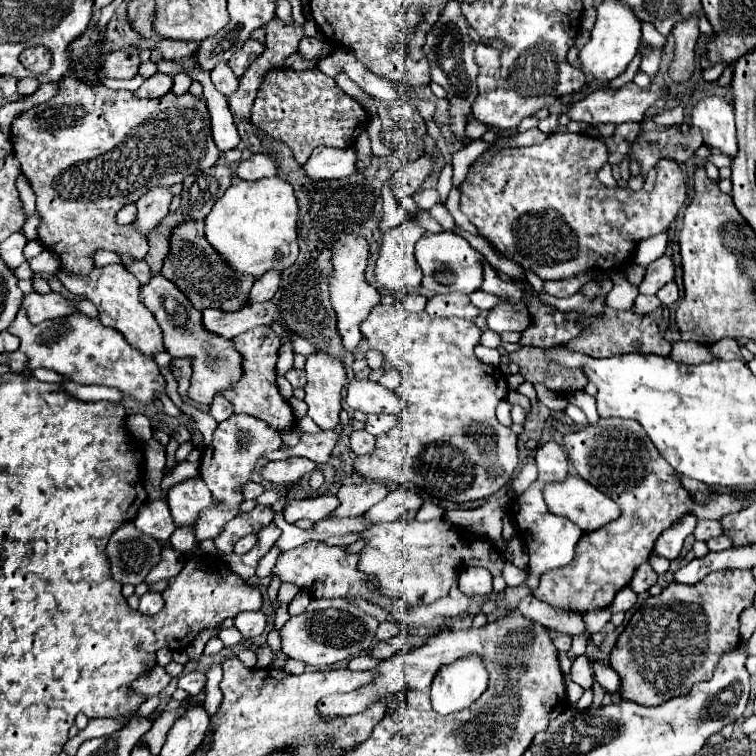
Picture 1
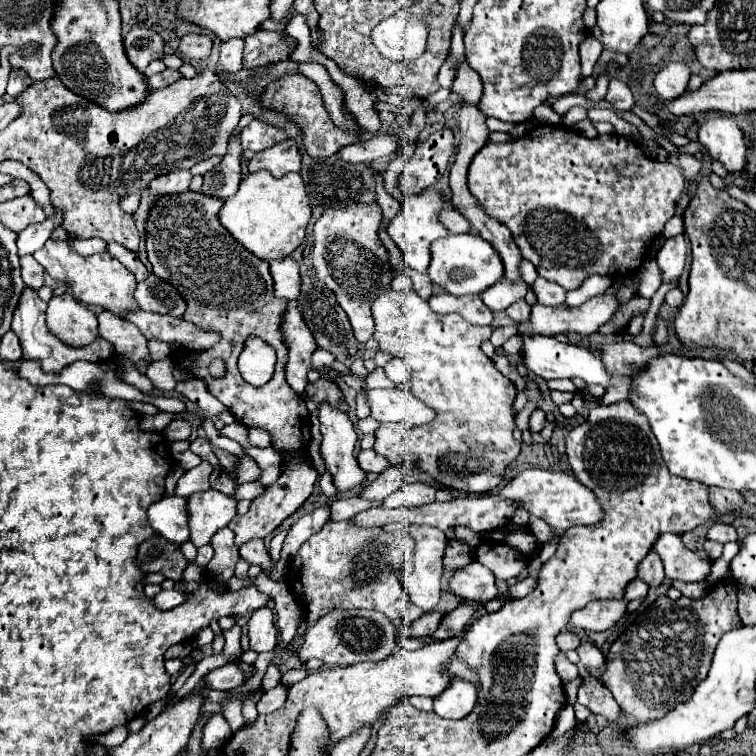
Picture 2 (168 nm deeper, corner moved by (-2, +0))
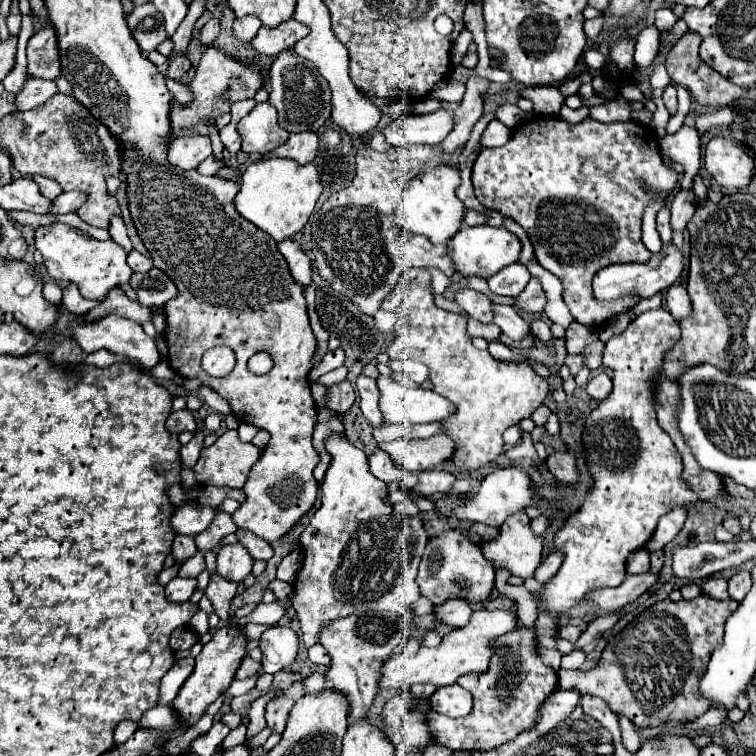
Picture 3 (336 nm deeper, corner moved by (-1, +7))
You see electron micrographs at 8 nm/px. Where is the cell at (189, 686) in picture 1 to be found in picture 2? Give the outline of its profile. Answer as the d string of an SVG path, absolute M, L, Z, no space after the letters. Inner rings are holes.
M227 663L227 665L223 665L223 667L219 667L219 669L213 669L213 671L209 671L207 675L203 675L201 683L203 683L205 687L209 687L209 689L229 691L229 689L235 689L235 687L239 687L239 685L243 683L243 673L241 673L241 669L237 667L237 663L235 663L235 665Z

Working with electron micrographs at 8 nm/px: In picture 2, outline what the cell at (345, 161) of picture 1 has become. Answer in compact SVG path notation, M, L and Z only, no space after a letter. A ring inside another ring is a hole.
M377 133L367 141L359 141L355 145L341 147L335 153L335 157L339 161L345 161L345 163L371 163L371 161L375 161L379 157L395 153L397 147L399 147L399 141L393 135Z

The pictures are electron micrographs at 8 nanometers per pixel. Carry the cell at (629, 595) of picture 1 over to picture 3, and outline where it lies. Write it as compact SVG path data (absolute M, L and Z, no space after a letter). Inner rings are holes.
M642 546L642 548L638 548L636 552L630 554L630 558L626 562L626 572L628 574L642 574L642 572L648 572L648 570L650 570L650 554Z

